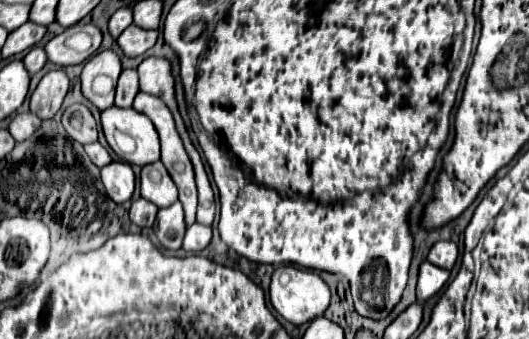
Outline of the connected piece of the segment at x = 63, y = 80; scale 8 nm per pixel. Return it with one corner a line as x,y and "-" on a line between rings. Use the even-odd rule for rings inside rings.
62,69
46,73
30,97
30,111
42,119
54,117
60,111
68,89
70,79

